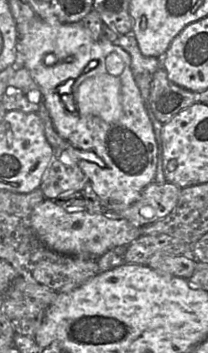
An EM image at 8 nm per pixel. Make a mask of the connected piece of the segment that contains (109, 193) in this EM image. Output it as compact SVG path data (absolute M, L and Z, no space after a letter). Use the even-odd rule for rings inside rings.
M35 17L28 31L18 40L19 65L27 68L38 84L43 103L49 111L58 134L79 150L95 152L105 163L101 167L96 163L79 160L78 166L88 177L94 191L109 207L109 212L121 212L141 197L143 189L152 183L157 169L157 143L153 125L147 114L140 90L134 80L131 69L131 57L120 46L106 40L93 40L89 31L81 22L61 23L57 20L44 20ZM48 53L56 56L57 62L48 66L44 58ZM74 79L72 96L75 112L66 109L57 88Z

